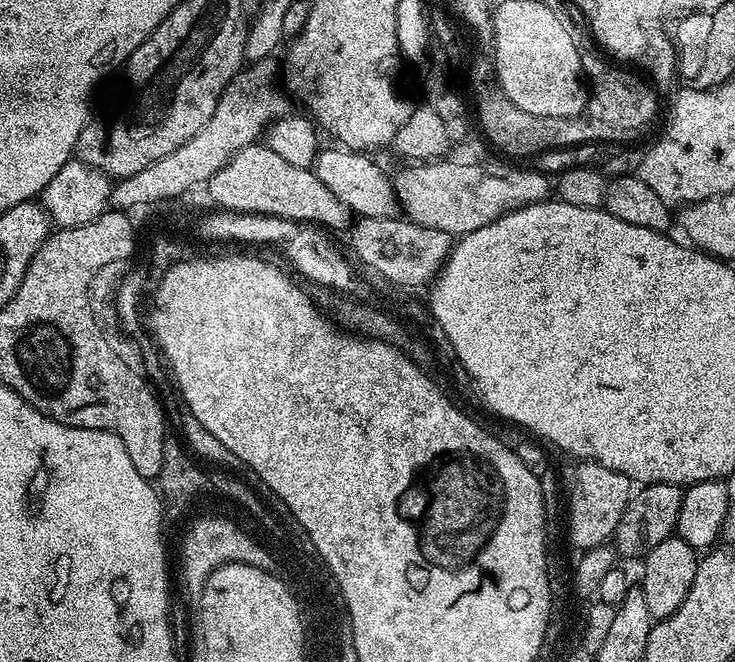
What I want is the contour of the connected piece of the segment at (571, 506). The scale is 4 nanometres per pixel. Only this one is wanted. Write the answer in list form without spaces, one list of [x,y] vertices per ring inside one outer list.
[[[593,460],[577,463],[572,493],[568,496],[568,536],[576,550],[607,544],[616,535],[616,527],[630,502],[634,482],[626,474],[596,464]]]

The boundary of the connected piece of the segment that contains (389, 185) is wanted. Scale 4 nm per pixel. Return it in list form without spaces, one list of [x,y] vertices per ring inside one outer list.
[[[343,146],[331,147],[325,147],[316,155],[314,171],[322,186],[326,186],[334,194],[334,198],[342,198],[342,202],[346,202],[348,209],[357,217],[395,217],[398,205],[393,177],[380,172],[371,155],[354,152]]]

